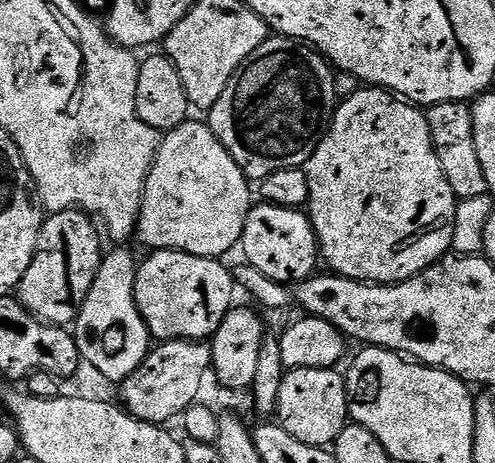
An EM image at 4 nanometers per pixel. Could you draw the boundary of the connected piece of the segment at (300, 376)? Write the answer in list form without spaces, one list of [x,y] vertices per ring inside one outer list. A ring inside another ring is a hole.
[[[298,368],[284,375],[278,392],[275,417],[278,425],[302,444],[331,447],[344,426],[349,425],[348,383],[339,369]]]

